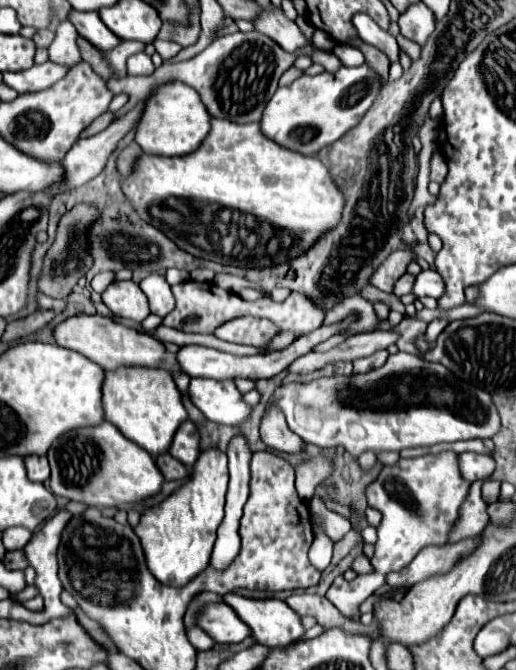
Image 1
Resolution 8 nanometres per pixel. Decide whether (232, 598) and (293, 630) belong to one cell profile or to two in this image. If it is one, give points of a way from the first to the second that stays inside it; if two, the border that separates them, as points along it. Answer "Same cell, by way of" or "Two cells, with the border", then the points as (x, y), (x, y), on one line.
Same cell, by way of (266, 619), (295, 624)

